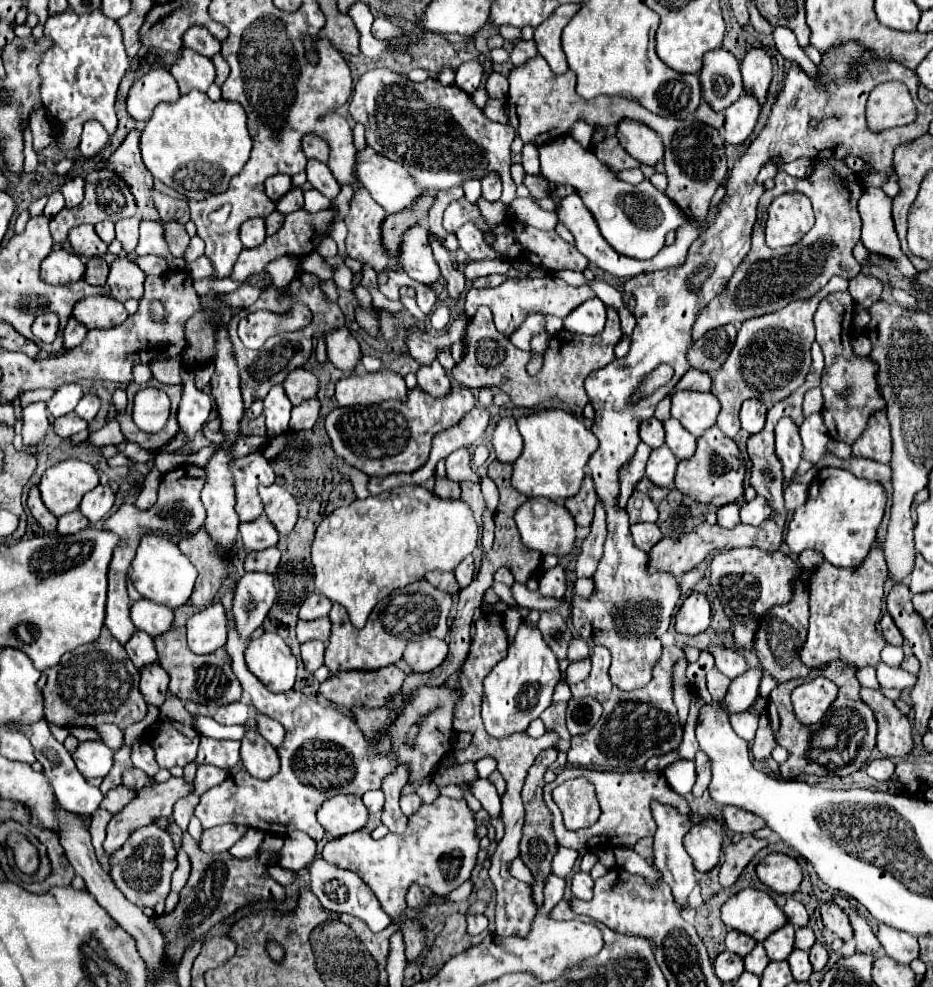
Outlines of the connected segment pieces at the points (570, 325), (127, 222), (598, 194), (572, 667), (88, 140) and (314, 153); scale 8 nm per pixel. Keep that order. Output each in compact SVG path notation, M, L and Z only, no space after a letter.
M591 299L581 303L563 319L563 329L581 335L599 335L605 329L605 305L601 299Z
M131 217L131 219L123 219L121 223L115 225L117 231L117 241L121 241L123 249L127 253L133 253L139 241L139 219Z
M561 135L557 139L539 145L539 161L541 161L541 173L551 181L549 186L556 195L563 198L574 194L573 187L577 187L583 203L593 213L601 229L601 235L621 255L635 259L655 257L665 247L665 235L669 231L677 231L687 221L685 213L681 213L677 203L673 203L665 193L655 189L649 181L643 181L645 177L641 169L629 169L615 175L599 159L595 159L593 151L579 145L571 135Z
M589 657L587 659L581 659L570 663L567 671L565 672L568 684L585 680L589 676L590 669L591 661Z
M89 121L83 127L83 135L81 135L81 143L79 143L79 151L83 157L93 157L97 155L105 145L107 145L107 131L101 127L101 123L97 121Z
M305 135L301 139L301 147L303 147L303 153L307 155L307 159L319 159L323 163L329 159L329 145L319 135Z

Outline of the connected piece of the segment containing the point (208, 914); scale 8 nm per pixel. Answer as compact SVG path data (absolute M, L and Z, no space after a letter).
M189 833L183 835L183 849L191 857L191 877L179 893L181 899L177 907L167 917L157 919L161 931L165 931L165 953L171 965L179 965L183 951L191 947L195 939L205 937L215 923L223 921L239 907L259 899L285 899L283 887L269 877L267 867L263 863L259 867L259 859L235 859L227 851L203 853L201 849L195 849L195 839Z

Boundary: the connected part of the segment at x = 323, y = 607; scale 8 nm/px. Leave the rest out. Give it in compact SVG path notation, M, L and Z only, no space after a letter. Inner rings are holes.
M313 593L305 599L305 603L301 605L301 611L299 611L299 617L303 621L313 621L313 619L319 619L319 617L327 617L329 611L331 611L331 601L325 599L323 595L319 593Z

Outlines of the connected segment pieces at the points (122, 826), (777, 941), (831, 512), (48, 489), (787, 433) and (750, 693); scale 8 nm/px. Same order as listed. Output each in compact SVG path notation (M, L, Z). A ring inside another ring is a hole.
M171 777L169 781L165 783L157 783L157 785L147 785L147 787L141 787L135 791L135 799L131 803L127 803L119 813L113 815L113 819L109 821L107 825L107 839L103 843L105 847L105 853L111 855L113 851L117 851L117 847L121 847L121 843L125 843L131 835L133 829L141 827L141 825L149 825L149 823L155 823L159 817L171 817L171 811L173 811L173 805L177 799L189 795L193 789L191 783L187 783L183 777Z
M787 923L785 927L777 929L775 933L771 933L763 945L765 945L765 951L769 955L771 961L783 961L791 955L793 951L793 943L795 943L795 929L791 923Z
M825 467L813 477L805 505L797 507L793 513L787 525L785 543L793 553L801 553L805 549L819 551L835 567L857 565L865 559L865 553L869 553L869 547L877 537L885 501L887 497L881 483L857 479L847 469Z
M67 459L49 467L43 473L39 491L47 509L55 517L61 517L75 511L83 495L97 485L99 475L93 465L79 459Z
M791 417L779 419L775 427L775 453L783 465L783 477L793 479L795 469L801 463L801 437Z
M749 667L743 675L735 677L729 685L729 691L721 703L721 707L727 713L741 713L751 707L751 703L757 699L759 683L763 677L761 667Z

